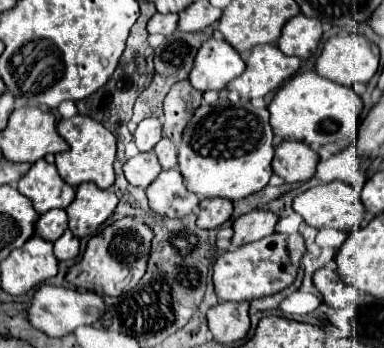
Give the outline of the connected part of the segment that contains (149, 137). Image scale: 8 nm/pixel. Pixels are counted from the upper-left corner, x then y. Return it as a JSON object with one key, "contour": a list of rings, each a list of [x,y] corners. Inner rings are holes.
{"contour":[[[148,117],[144,121],[140,121],[134,141],[138,151],[152,151],[156,147],[156,143],[162,139],[162,123],[156,117]]]}

